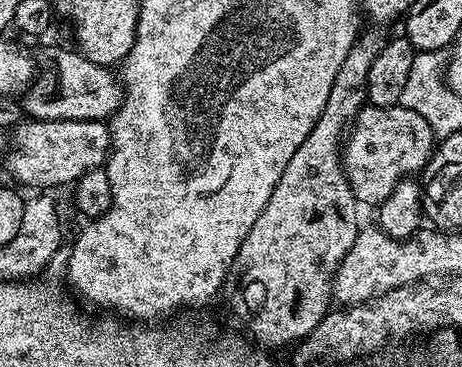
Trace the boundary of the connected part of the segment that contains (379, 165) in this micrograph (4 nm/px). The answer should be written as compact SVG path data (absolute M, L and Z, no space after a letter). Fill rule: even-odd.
M399 105L364 106L352 120L350 134L342 147L344 175L352 187L352 196L357 204L379 205L386 201L394 185L423 172L433 150L434 136L431 127L418 113Z

